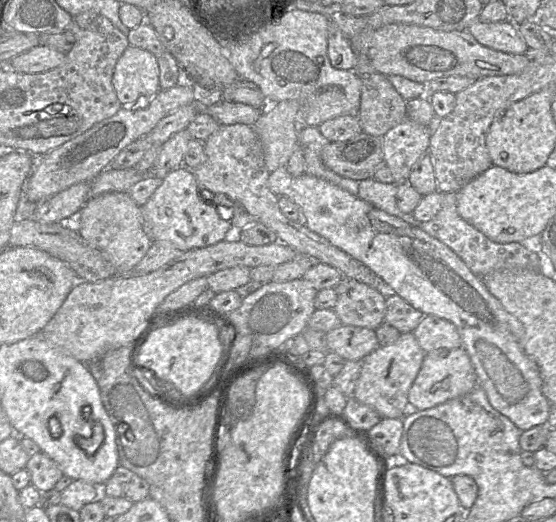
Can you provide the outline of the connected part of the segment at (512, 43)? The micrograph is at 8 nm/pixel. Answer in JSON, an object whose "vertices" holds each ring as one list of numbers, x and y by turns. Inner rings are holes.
{"vertices":[[476,20,467,31,480,44,491,49,510,54,528,54,527,44,511,21,487,23]]}

